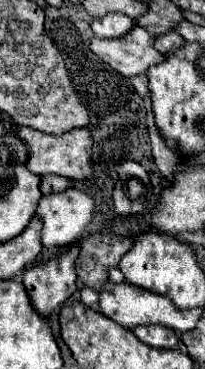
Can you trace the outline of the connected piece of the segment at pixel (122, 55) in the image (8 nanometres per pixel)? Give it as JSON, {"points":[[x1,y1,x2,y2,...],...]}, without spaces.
{"points":[[136,26,132,28,132,34,126,34,124,38,116,38,116,40,92,38,90,48,96,54,100,54,100,58,104,58,104,62,108,62,122,76,132,78,146,74,150,66,166,60,166,54,154,48,154,40,156,36]]}

